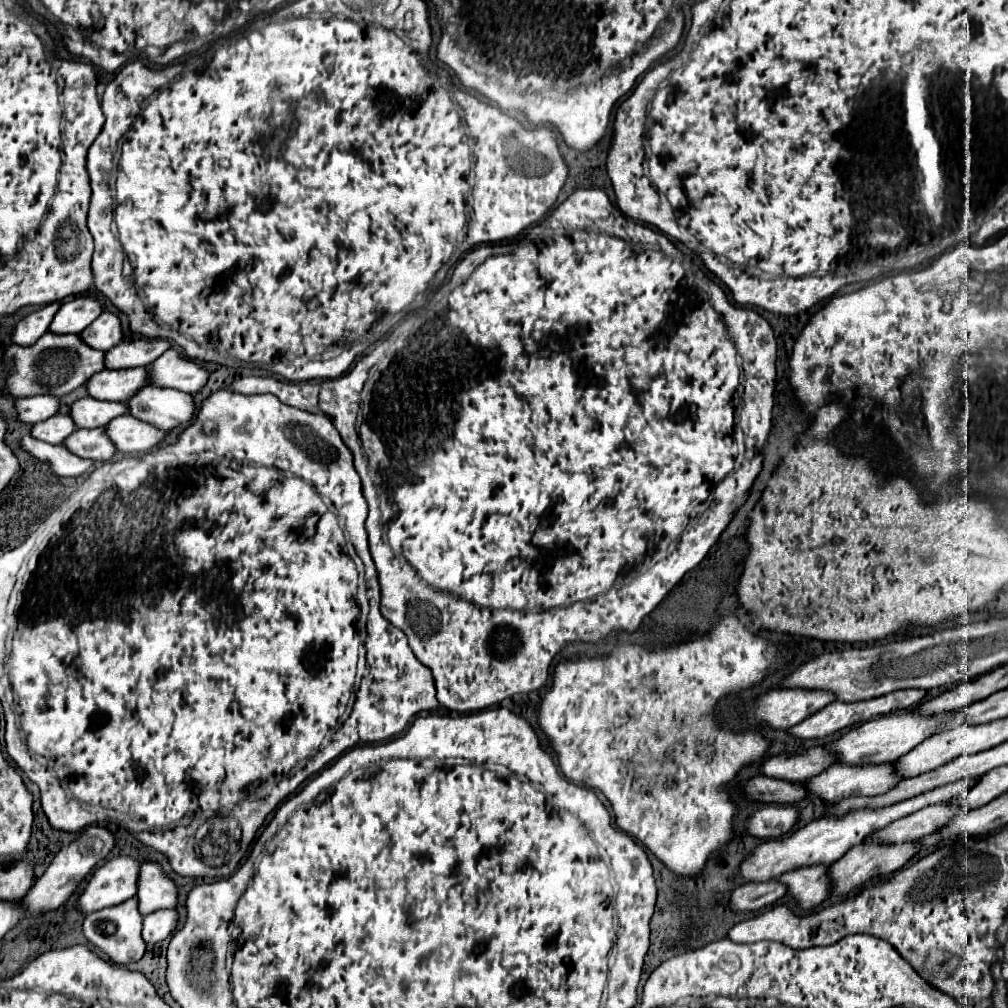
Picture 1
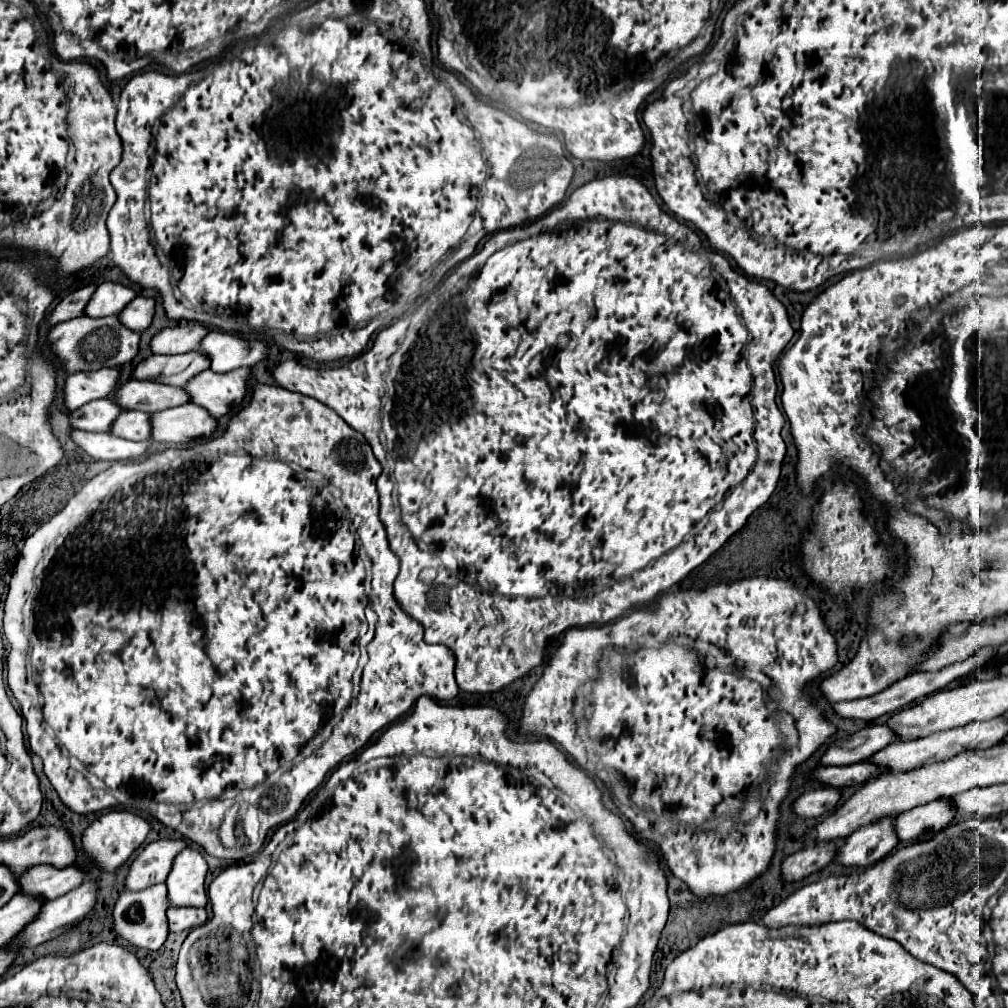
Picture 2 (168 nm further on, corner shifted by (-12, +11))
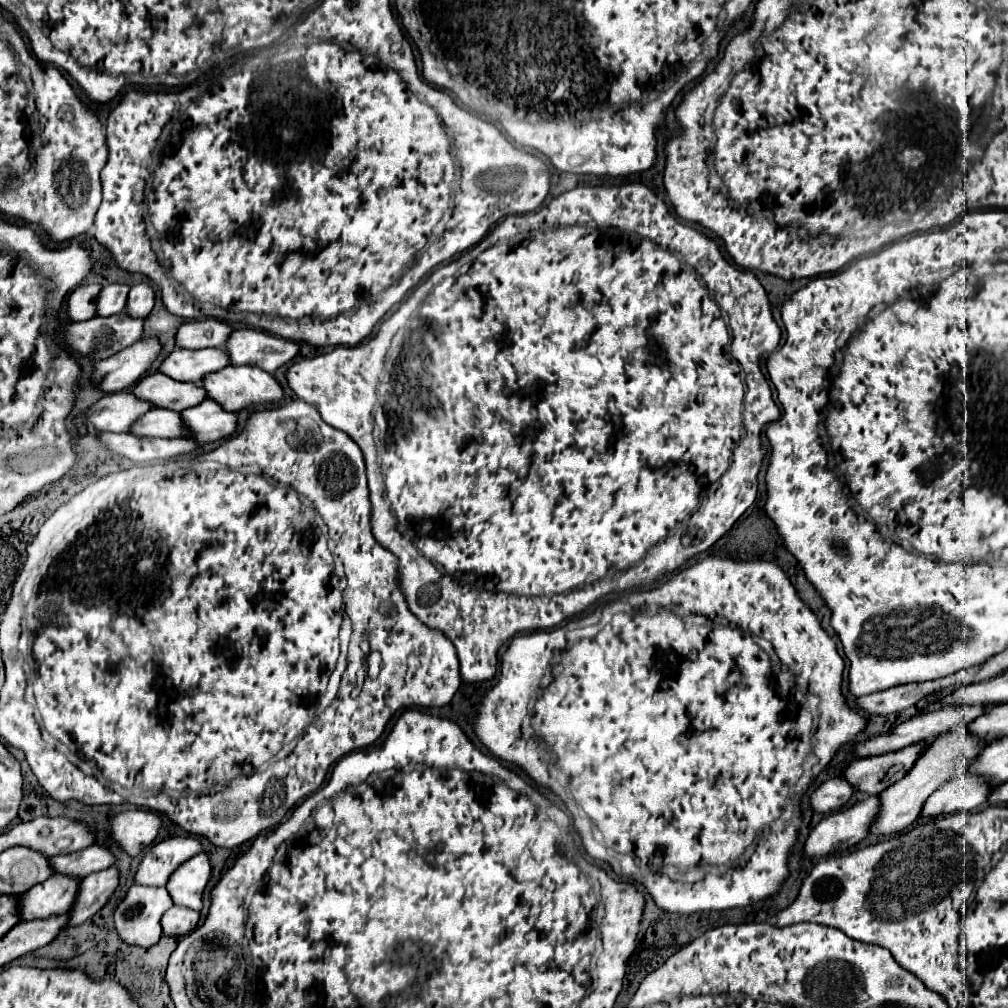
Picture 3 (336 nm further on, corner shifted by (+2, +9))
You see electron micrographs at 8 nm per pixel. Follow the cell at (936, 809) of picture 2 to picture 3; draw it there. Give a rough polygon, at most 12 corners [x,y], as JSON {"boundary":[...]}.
{"boundary":[[952,779],[920,809],[920,819],[974,811],[990,787]]}

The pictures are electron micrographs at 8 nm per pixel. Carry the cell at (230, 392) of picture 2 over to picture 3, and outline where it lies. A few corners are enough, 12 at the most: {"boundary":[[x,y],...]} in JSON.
{"boundary":[[250,365],[204,375],[224,411],[280,401],[282,387]]}

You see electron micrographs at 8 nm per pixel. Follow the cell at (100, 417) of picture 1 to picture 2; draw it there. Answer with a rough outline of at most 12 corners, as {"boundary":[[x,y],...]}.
{"boundary":[[132,379],[118,389],[124,409],[156,413],[188,403],[182,387]]}

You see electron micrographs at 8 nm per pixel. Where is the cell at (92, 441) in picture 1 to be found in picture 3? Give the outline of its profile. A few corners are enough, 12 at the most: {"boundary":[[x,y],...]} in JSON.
{"boundary":[[152,407],[132,423],[136,437],[184,437],[180,413]]}

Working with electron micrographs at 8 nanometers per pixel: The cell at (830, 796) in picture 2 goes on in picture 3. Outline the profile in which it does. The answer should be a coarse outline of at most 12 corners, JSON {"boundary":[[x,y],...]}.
{"boundary":[[842,777],[824,781],[810,795],[810,809],[830,813],[854,795]]}

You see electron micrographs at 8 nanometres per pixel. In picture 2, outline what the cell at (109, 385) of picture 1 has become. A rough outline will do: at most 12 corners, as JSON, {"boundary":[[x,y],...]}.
{"boundary":[[202,351],[152,355],[132,377],[182,387],[206,371]]}

